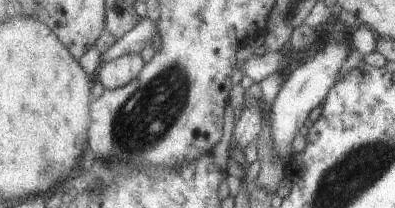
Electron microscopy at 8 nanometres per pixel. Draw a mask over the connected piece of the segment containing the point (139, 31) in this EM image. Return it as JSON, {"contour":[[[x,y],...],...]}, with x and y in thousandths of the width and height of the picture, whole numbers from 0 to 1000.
{"contour":[[[362,82],[359,101],[316,178],[296,188],[296,202],[261,264],[253,308],[309,274],[319,260],[362,250],[372,221],[392,221],[405,173],[400,106],[382,87]]]}

